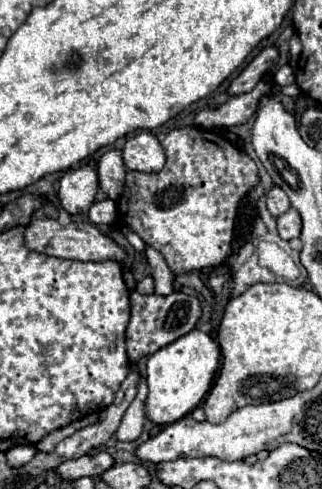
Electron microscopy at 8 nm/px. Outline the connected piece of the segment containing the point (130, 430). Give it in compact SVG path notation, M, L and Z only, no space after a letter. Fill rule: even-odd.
M141 376L139 378L139 386L137 386L137 396L131 402L131 406L127 408L127 414L123 416L123 420L121 420L121 424L119 424L117 432L115 432L117 440L133 442L133 440L137 440L141 436L143 422L145 422L145 412L143 412L145 398L147 398L147 382Z

